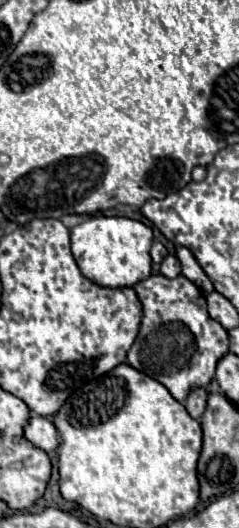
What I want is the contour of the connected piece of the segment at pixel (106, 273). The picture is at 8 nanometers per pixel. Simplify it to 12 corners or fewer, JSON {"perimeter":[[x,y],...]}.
{"perimeter":[[128,217],[70,229],[84,277],[132,287],[152,269],[152,229]]}

